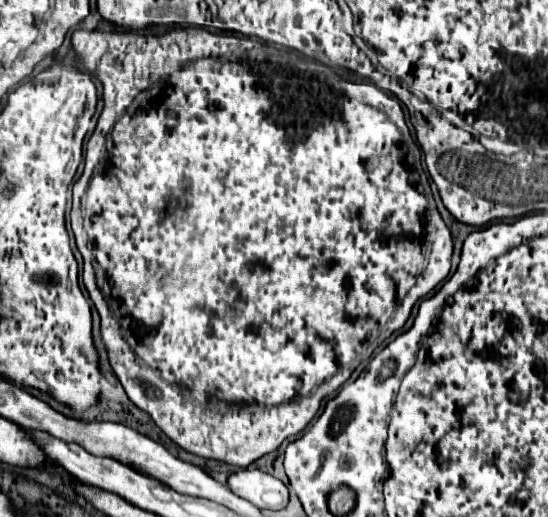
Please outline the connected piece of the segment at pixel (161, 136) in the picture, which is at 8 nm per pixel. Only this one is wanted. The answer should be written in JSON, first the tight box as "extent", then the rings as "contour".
{"extent":[70,28,452,468],"contour":[[[174,28],[162,36],[76,30],[72,50],[78,64],[90,76],[96,76],[104,88],[104,108],[87,143],[84,171],[72,186],[70,222],[83,258],[84,286],[100,316],[104,316],[102,342],[110,366],[128,398],[146,410],[172,442],[186,452],[246,468],[264,454],[274,452],[288,436],[304,430],[322,400],[340,388],[362,360],[370,358],[386,338],[404,326],[418,298],[426,296],[448,276],[452,238],[450,230],[438,224],[442,220],[432,220],[440,218],[440,214],[432,192],[426,190],[430,182],[420,164],[420,148],[410,136],[396,98],[390,98],[374,84],[342,80],[332,68],[304,58],[300,52],[270,48],[252,38],[212,34],[202,28]]]}

